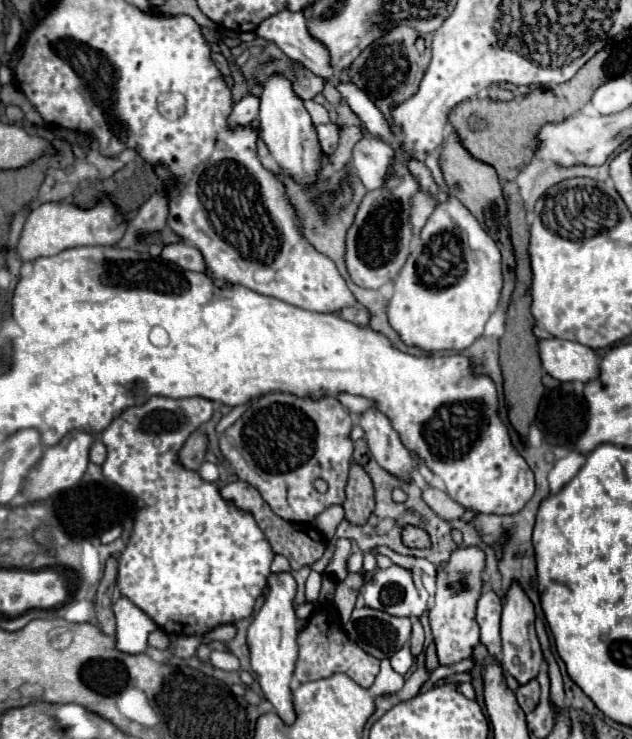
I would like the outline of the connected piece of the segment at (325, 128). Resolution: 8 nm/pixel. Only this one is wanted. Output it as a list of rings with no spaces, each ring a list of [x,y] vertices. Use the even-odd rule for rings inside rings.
[[[326,123],[326,125],[316,125],[318,135],[320,135],[320,143],[326,155],[332,153],[332,149],[336,147],[336,143],[332,143],[332,137],[338,137],[338,127],[334,123]]]

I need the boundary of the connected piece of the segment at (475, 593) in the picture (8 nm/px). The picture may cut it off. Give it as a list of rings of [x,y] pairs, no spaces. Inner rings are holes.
[[[462,547],[454,551],[446,567],[438,567],[436,597],[430,609],[430,625],[436,641],[440,661],[458,663],[470,657],[472,649],[480,643],[480,627],[476,623],[476,599],[482,595],[484,553],[478,547]]]

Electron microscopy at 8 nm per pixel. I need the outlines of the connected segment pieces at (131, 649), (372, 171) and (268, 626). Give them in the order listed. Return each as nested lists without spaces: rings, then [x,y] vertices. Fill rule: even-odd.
[[[120,595],[114,603],[114,615],[116,615],[116,645],[124,653],[144,653],[146,651],[146,639],[152,631],[156,631],[156,623],[140,609],[136,607],[128,597]]]
[[[364,135],[352,149],[352,165],[366,189],[376,189],[384,181],[392,163],[392,147],[378,137]]]
[[[270,573],[266,601],[262,609],[256,613],[254,621],[250,623],[246,635],[250,659],[252,659],[252,671],[256,673],[266,699],[274,705],[274,711],[286,723],[292,723],[292,719],[296,717],[292,707],[292,689],[290,689],[290,681],[296,665],[296,651],[298,651],[294,595],[296,595],[296,581],[290,573]]]

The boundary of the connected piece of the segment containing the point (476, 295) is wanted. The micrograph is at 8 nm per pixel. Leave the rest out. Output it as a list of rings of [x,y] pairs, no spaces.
[[[454,197],[440,203],[428,223],[424,225],[420,239],[414,247],[414,251],[408,255],[404,267],[400,269],[396,281],[394,281],[394,295],[388,301],[386,315],[392,329],[400,335],[400,339],[410,345],[418,347],[422,351],[460,351],[470,347],[484,331],[486,321],[498,307],[502,289],[502,263],[500,263],[500,251],[496,243],[490,239],[490,235],[480,227],[460,203],[456,203]]]

